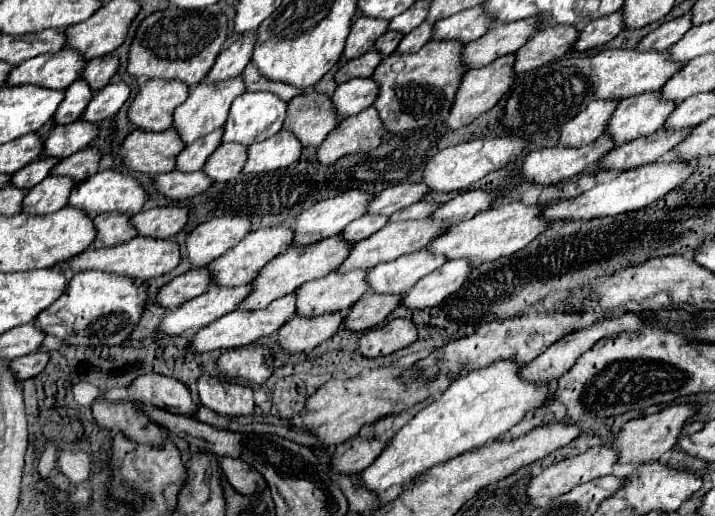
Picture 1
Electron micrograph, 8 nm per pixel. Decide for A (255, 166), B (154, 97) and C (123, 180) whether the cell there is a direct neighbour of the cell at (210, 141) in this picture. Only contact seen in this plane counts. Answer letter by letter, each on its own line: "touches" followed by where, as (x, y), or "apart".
A: apart
B: apart
C: apart

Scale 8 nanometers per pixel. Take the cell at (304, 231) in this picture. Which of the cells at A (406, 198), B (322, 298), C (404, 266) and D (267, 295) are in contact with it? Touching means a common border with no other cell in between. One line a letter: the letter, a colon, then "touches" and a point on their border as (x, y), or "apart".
A: touches (367, 203)
B: apart
C: apart
D: touches (315, 241)

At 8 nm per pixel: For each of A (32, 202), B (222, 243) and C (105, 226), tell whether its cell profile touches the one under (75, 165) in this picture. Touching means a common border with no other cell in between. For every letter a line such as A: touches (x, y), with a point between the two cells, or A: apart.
A: touches (64, 176)
B: apart
C: apart

